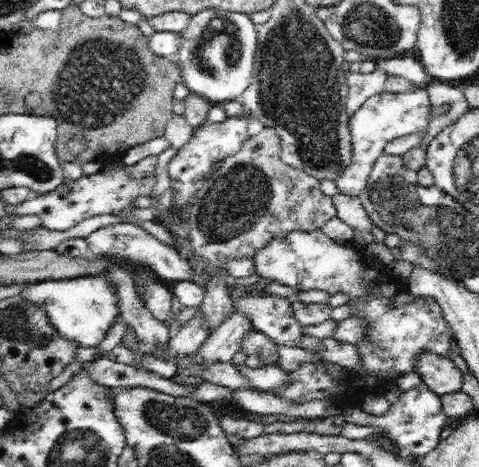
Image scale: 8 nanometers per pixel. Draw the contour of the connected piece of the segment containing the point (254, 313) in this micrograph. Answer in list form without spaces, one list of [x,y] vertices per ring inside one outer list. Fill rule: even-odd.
[[[235,281],[225,282],[225,289],[232,301],[235,313],[247,318],[251,322],[252,328],[267,334],[282,348],[302,348],[300,344],[308,336],[308,332],[298,321],[293,303],[287,297],[274,294],[274,292],[246,289],[244,285],[237,284]]]

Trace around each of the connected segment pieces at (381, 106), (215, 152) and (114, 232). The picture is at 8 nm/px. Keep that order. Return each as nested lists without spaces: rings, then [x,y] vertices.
[[[415,87],[406,94],[392,94],[385,91],[366,100],[349,117],[351,155],[347,165],[333,178],[337,188],[348,194],[359,195],[360,191],[368,186],[375,161],[384,154],[387,144],[410,132],[425,132],[431,120],[429,112],[428,90],[424,87]]]
[[[248,117],[242,118],[240,121],[237,118],[227,118],[226,122],[218,124],[206,124],[194,134],[192,141],[188,142],[182,150],[177,152],[174,160],[170,162],[168,170],[170,171],[171,184],[174,185],[174,190],[178,193],[175,210],[179,215],[182,215],[190,200],[192,200],[198,186],[198,179],[202,174],[206,174],[210,170],[212,164],[216,160],[224,160],[226,156],[236,154],[242,144],[250,137],[248,136]]]
[[[130,221],[107,224],[89,234],[85,241],[92,255],[118,255],[120,258],[128,260],[130,266],[136,261],[146,263],[148,267],[153,268],[155,273],[159,275],[161,281],[167,279],[190,282],[198,278],[198,280],[204,280],[204,282],[208,283],[211,280],[211,276],[206,272],[200,272],[200,276],[198,276],[198,270],[190,264],[188,258],[182,258],[177,249],[158,241],[144,228]]]

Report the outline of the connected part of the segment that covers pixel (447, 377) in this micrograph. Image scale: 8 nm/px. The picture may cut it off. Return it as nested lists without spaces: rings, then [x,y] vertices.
[[[421,350],[413,356],[411,371],[441,395],[461,389],[461,370],[446,354]]]

